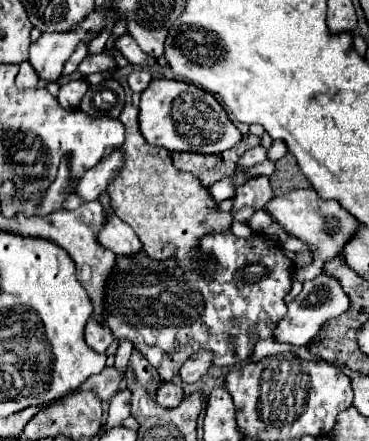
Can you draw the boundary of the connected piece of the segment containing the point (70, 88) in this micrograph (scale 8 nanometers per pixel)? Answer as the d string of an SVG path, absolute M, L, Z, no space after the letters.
M85 77L71 79L69 83L63 83L61 91L59 91L59 103L61 103L61 107L75 109L87 89L89 89L89 83L85 81Z

